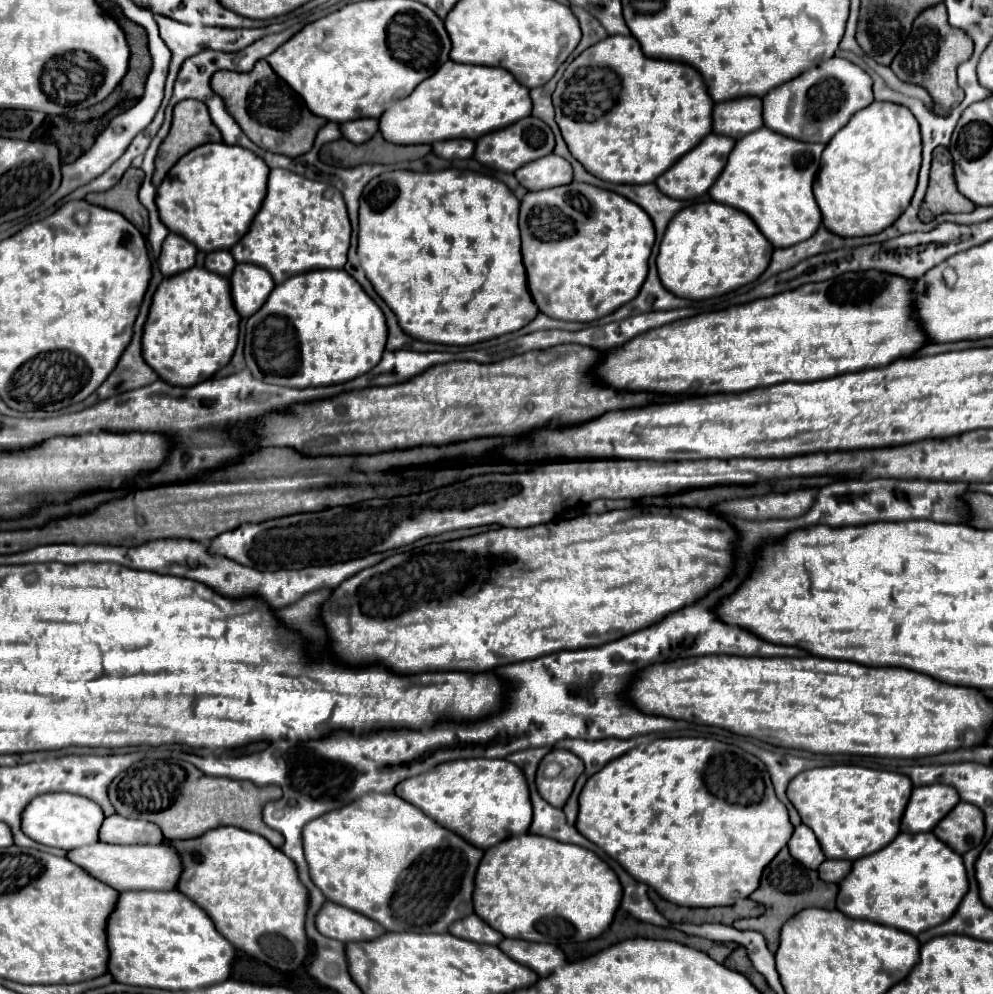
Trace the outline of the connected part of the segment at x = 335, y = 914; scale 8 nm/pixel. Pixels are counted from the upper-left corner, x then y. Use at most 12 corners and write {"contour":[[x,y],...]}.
{"contour":[[334,902],[316,916],[316,928],[340,942],[386,934],[378,922]]}

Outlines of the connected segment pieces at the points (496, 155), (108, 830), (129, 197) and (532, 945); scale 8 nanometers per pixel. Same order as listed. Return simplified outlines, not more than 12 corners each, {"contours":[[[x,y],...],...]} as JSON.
{"contours":[[[526,116],[478,138],[474,158],[516,172],[550,154],[554,134]],[[110,816],[102,842],[162,842],[162,830],[144,820]],[[140,168],[86,202],[120,212],[148,234],[148,210],[138,200]],[[504,938],[500,950],[548,976],[568,964],[558,946]]]}

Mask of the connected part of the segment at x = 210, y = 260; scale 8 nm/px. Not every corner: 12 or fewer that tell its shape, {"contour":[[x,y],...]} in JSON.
{"contour":[[230,250],[210,252],[206,268],[230,276],[236,262]]}

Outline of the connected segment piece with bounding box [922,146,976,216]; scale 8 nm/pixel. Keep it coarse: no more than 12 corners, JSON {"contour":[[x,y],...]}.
{"contour":[[948,148],[932,154],[930,186],[922,210],[972,212],[956,188]]}

